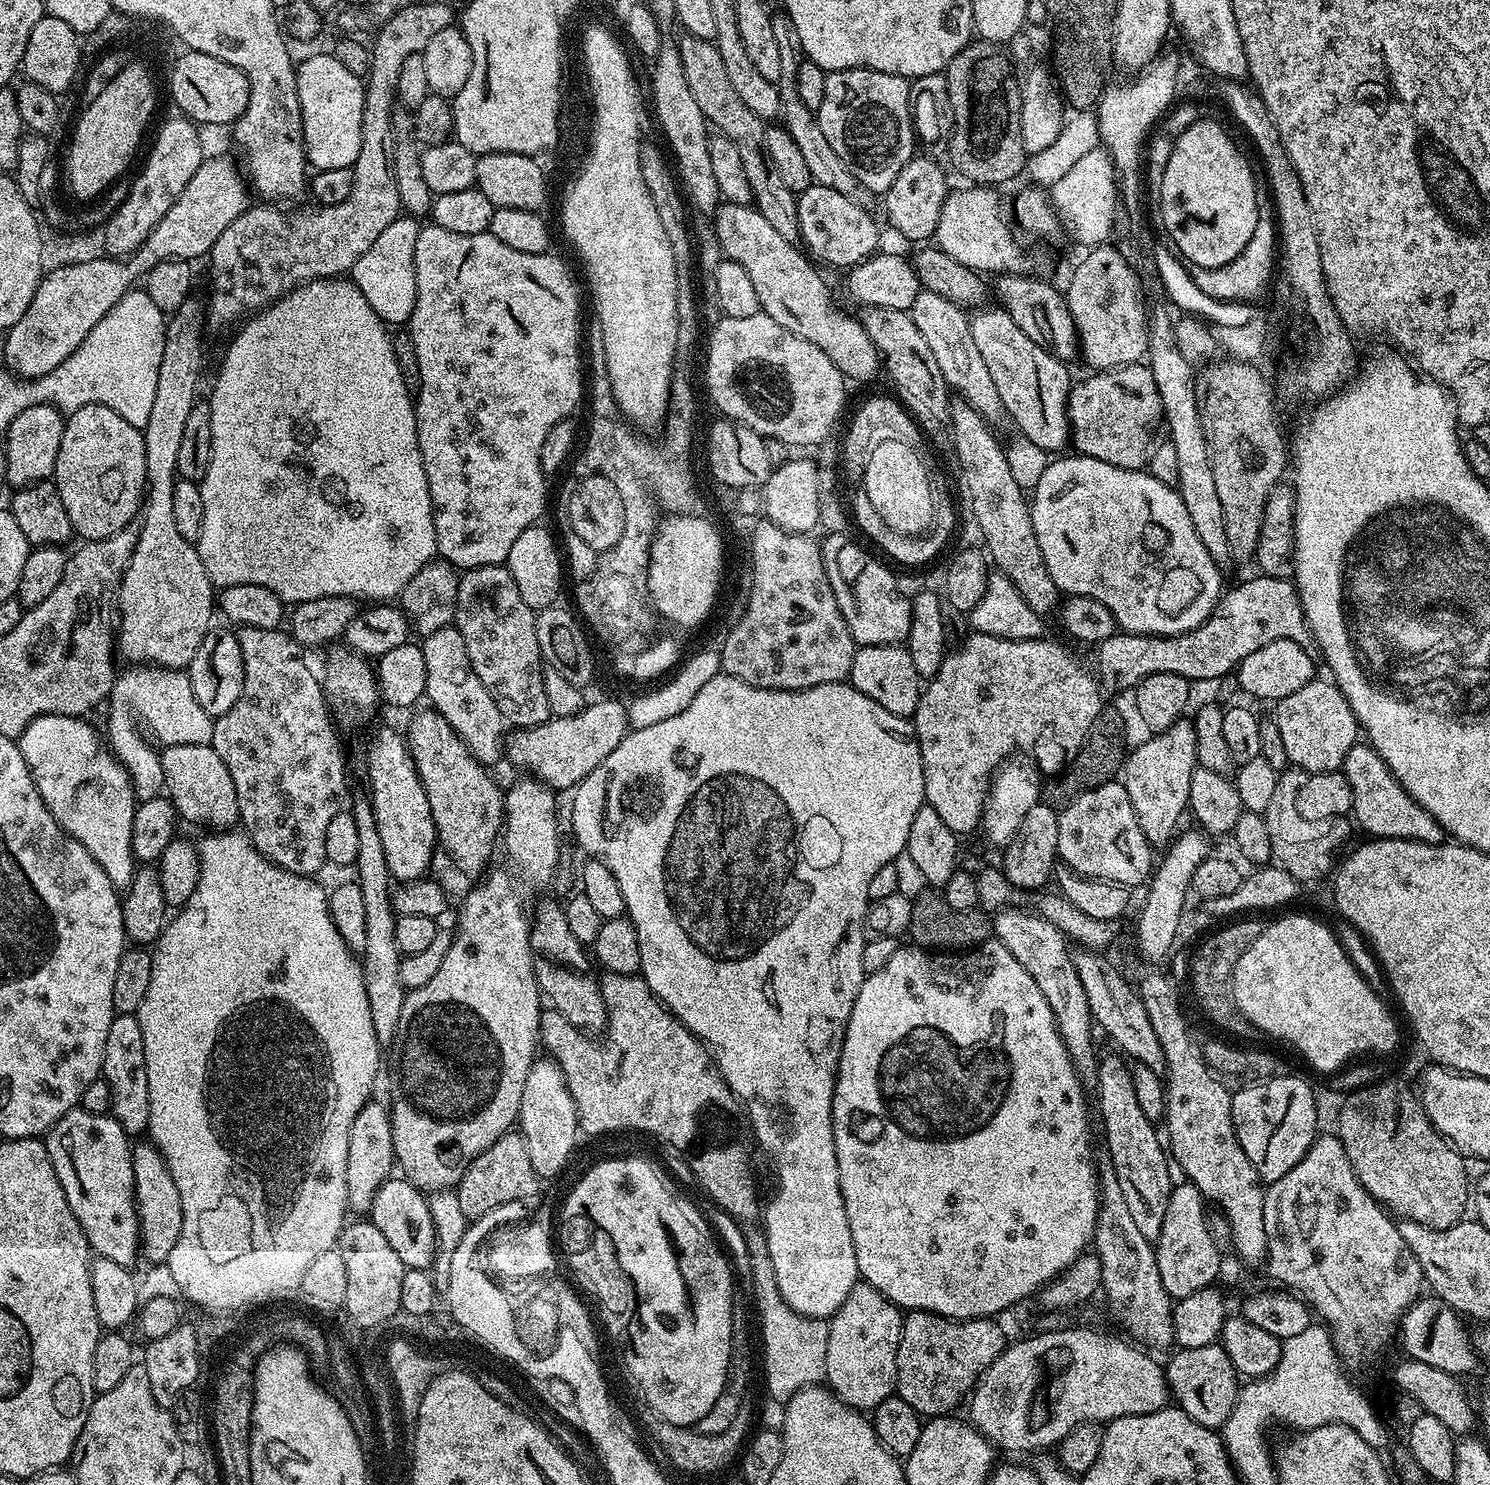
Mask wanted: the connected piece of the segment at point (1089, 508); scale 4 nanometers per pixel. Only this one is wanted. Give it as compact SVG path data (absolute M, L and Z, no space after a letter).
M1079 454L1061 455L1061 460L1053 459L1046 466L1046 474L1034 486L1036 497L1031 497L1030 511L1034 522L1034 534L1038 538L1038 546L1042 546L1042 558L1046 562L1046 570L1050 578L1054 578L1057 589L1068 596L1089 596L1110 610L1117 625L1123 631L1136 632L1139 636L1177 636L1183 632L1193 632L1203 624L1219 604L1222 595L1220 588L1220 568L1217 557L1212 556L1202 546L1202 538L1198 538L1198 530L1194 530L1194 522L1190 522L1190 514L1182 502L1179 491L1173 485L1158 482L1146 470L1119 468L1110 462L1102 462L1098 458L1090 458Z

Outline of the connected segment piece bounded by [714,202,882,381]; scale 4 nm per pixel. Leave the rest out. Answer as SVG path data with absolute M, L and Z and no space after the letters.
M724 202L717 207L714 219L716 219L714 239L720 245L721 253L746 270L754 290L757 291L761 309L767 316L774 318L774 322L778 322L778 326L786 326L786 330L806 338L806 342L814 342L814 346L821 348L830 358L830 362L834 362L834 366L838 366L838 370L849 381L868 380L876 371L881 371L881 356L868 336L863 323L857 317L855 320L854 317L846 316L836 309L836 304L832 301L832 296L828 293L823 278L816 273L817 265L795 243L782 238L766 222L755 206Z

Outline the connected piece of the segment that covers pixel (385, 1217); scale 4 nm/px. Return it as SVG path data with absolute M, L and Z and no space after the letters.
M389 1178L378 1190L370 1209L370 1222L378 1226L378 1230L382 1230L386 1242L390 1242L390 1247L397 1252L398 1258L402 1258L405 1268L431 1269L432 1260L436 1257L436 1235L425 1193L411 1184L407 1178L396 1179Z

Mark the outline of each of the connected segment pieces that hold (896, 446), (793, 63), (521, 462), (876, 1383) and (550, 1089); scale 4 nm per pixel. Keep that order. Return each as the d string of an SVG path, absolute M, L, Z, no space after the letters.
M900 440L882 442L870 454L868 464L862 471L862 488L870 496L871 505L881 514L882 521L898 532L920 534L934 520L927 482L928 471L919 454L917 449L904 445Z
M776 14L772 17L772 25L774 26L774 38L778 41L778 51L782 58L782 74L778 81L778 87L780 90L779 117L782 119L783 127L788 129L790 138L794 138L794 142L798 142L798 150L802 150L806 167L810 169L815 183L830 186L830 190L838 190L838 194L846 194L846 198L856 201L857 204L867 205L868 199L870 199L868 189L860 183L854 170L850 170L850 166L846 162L842 162L842 158L838 158L838 154L834 154L834 146L830 146L830 142L826 142L826 134L822 134L822 126L816 123L813 109L806 107L802 98L798 98L796 71L800 65L802 53L800 40L796 37L792 19L786 14Z
M429 223L427 226L421 227L418 234L414 249L414 270L417 274L417 302L414 303L413 314L406 323L406 329L413 336L415 353L418 354L418 365L421 370L422 386L418 393L415 393L414 403L416 406L416 429L418 430L418 446L420 453L424 459L424 469L426 470L426 482L430 490L430 498L432 499L432 517L434 518L434 526L436 527L436 550L437 553L447 563L455 566L460 570L470 568L481 568L482 566L490 566L491 564L503 565L507 561L510 554L510 546L514 546L518 534L522 534L522 530L533 527L537 523L536 520L544 512L544 507L548 504L548 484L546 474L542 470L542 462L540 455L542 454L542 442L546 442L546 434L550 434L550 430L558 422L569 419L573 414L572 411L580 404L580 391L585 391L586 384L580 381L580 346L582 350L582 324L580 328L580 296L576 293L576 284L572 281L572 276L568 273L568 268L553 254L522 254L522 250L513 250L512 247L506 246L506 242L498 242L498 238L494 238L491 232L483 232L482 234L454 234L450 230L442 230L437 224Z
M857 1282L828 1325L825 1374L832 1395L857 1410L876 1408L878 1402L893 1395L898 1342L903 1329L901 1309L891 1304L881 1292L874 1290L874 1286Z
M551 1058L533 1060L530 1074L526 1074L518 1131L526 1142L526 1150L530 1150L530 1162L537 1176L556 1176L567 1166L578 1137L576 1107L560 1065Z

